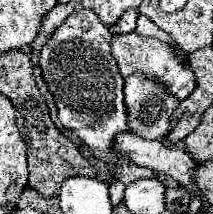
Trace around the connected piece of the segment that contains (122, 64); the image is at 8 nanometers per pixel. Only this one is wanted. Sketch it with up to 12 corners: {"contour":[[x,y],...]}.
{"contour":[[115,35],[123,79],[161,83],[177,101],[197,87],[187,63],[157,37]]}

